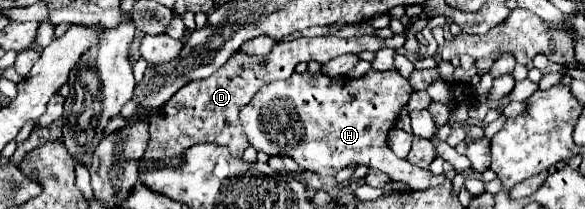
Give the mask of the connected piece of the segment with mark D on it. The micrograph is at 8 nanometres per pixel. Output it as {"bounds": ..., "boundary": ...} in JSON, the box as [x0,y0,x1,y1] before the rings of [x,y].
{"bounds":[143,34,407,160],"boundary":[[[395,34],[391,38],[379,38],[379,36],[361,36],[361,38],[337,38],[337,36],[317,36],[317,38],[297,38],[293,42],[277,42],[277,46],[267,56],[247,56],[247,54],[233,54],[229,62],[219,68],[213,76],[205,80],[195,80],[179,88],[171,100],[149,120],[149,144],[143,154],[147,160],[155,158],[173,158],[179,156],[183,150],[195,146],[201,142],[227,146],[229,152],[235,158],[241,158],[249,142],[245,140],[245,132],[239,122],[239,110],[269,82],[285,80],[293,74],[295,66],[299,62],[311,62],[317,60],[325,64],[327,60],[333,60],[347,52],[379,52],[381,48],[393,48],[399,50],[405,46],[407,36]]]}

